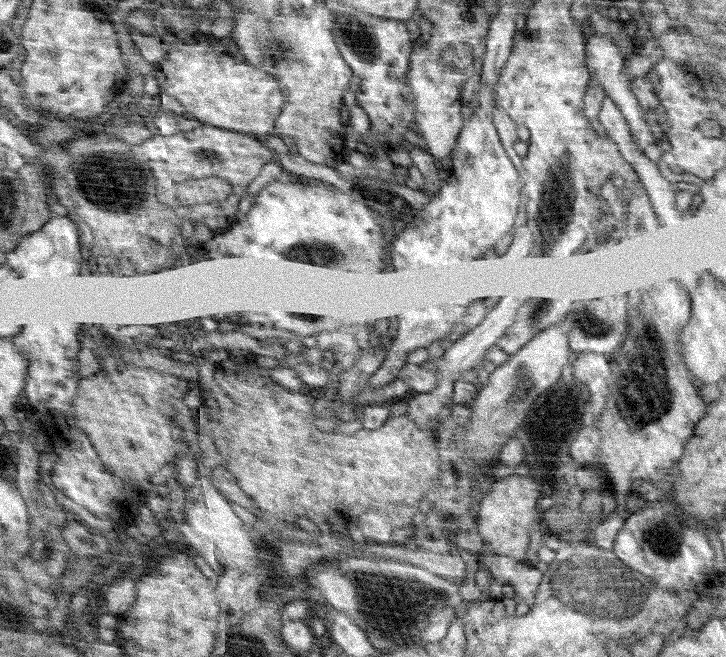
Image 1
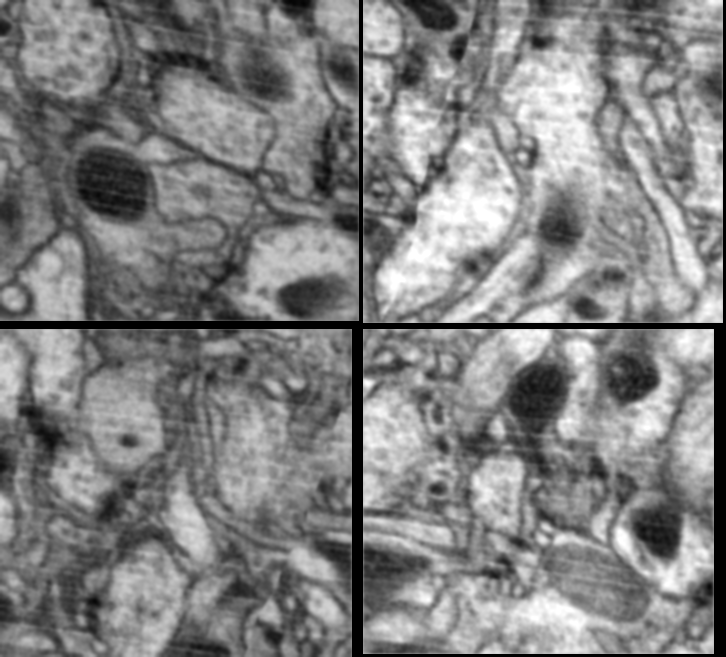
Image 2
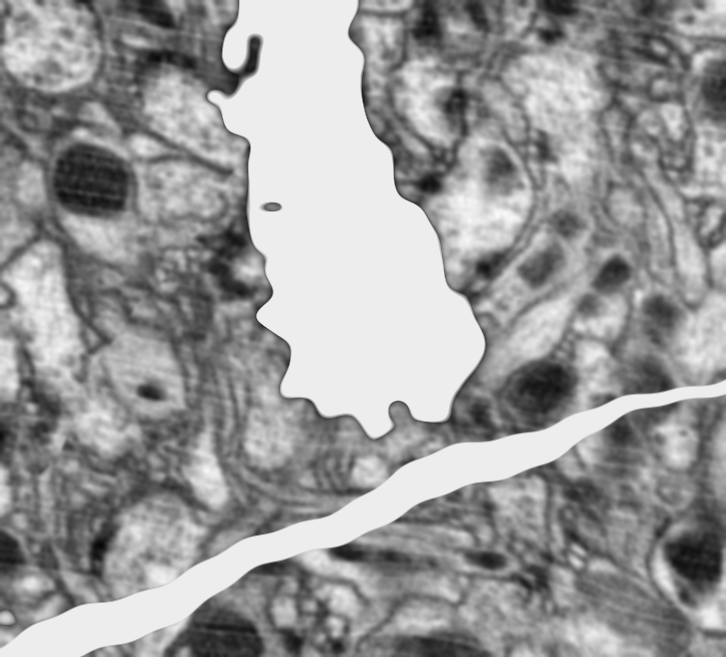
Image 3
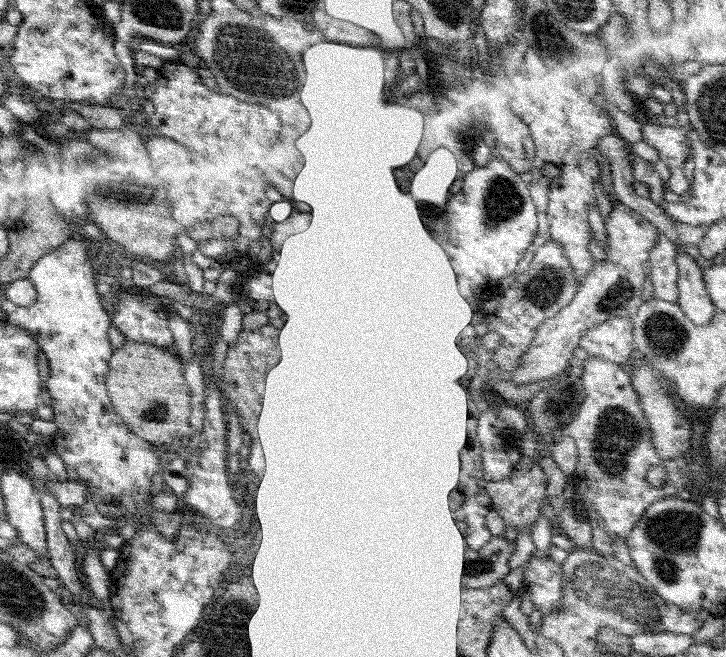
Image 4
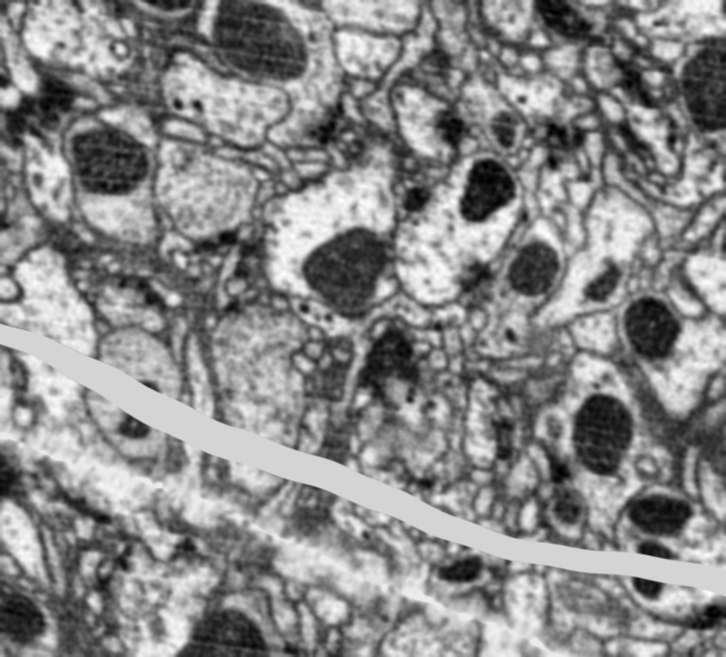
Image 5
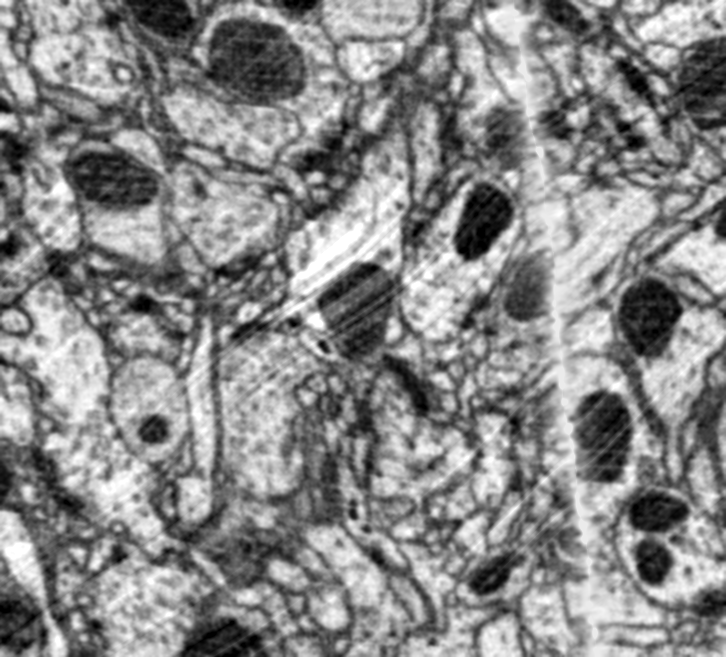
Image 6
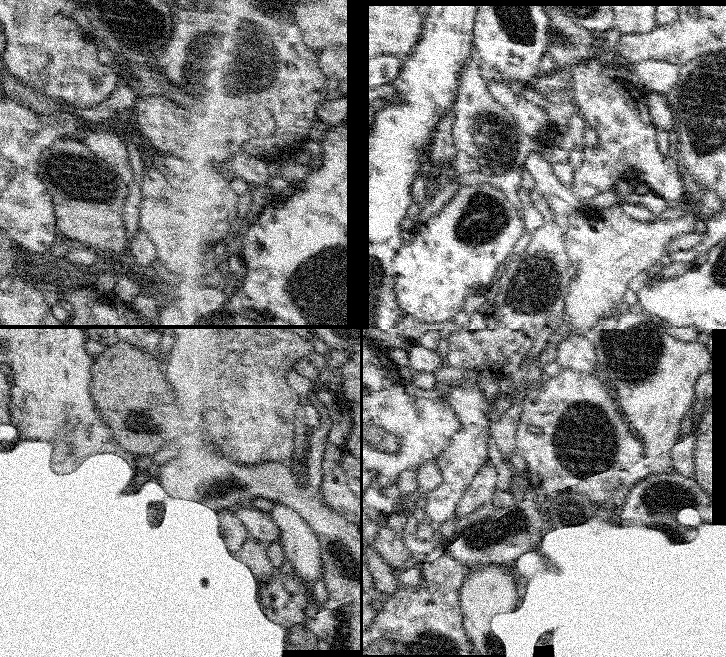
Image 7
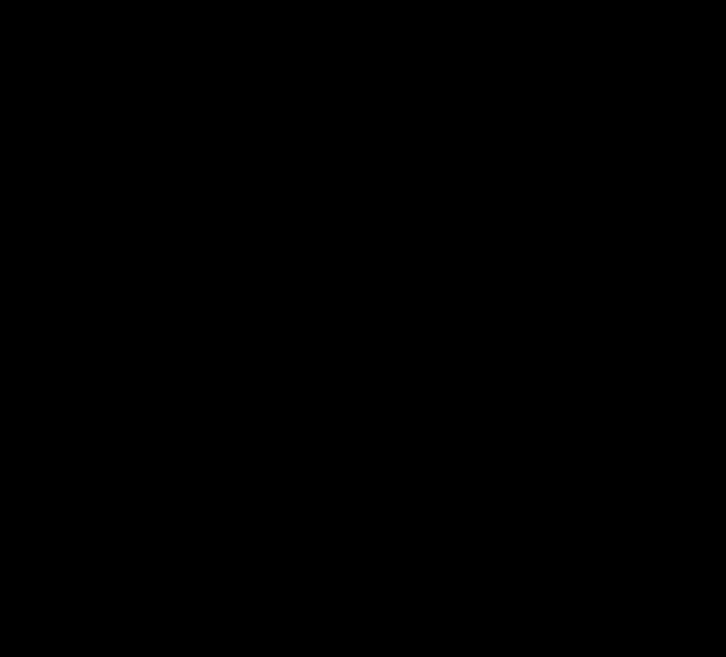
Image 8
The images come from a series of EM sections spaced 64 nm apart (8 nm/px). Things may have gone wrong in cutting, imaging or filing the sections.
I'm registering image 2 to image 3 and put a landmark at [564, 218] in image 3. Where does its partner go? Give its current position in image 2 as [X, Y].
[556, 224]

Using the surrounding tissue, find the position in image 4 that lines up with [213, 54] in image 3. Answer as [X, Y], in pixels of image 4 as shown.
[221, 53]

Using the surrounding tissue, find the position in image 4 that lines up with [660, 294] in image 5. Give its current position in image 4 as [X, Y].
[675, 307]

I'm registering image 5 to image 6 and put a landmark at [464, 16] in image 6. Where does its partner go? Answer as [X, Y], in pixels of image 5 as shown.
[459, 18]

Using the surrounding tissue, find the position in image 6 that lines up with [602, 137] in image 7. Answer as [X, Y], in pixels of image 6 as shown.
[603, 112]

